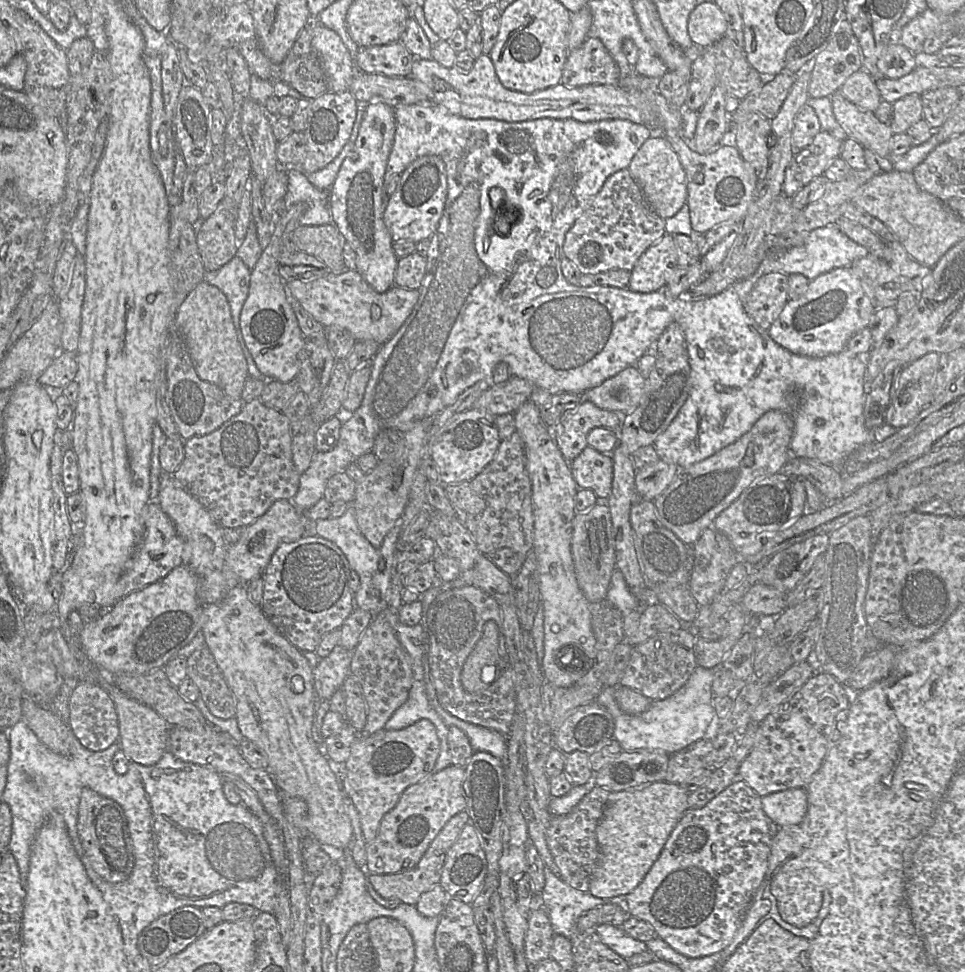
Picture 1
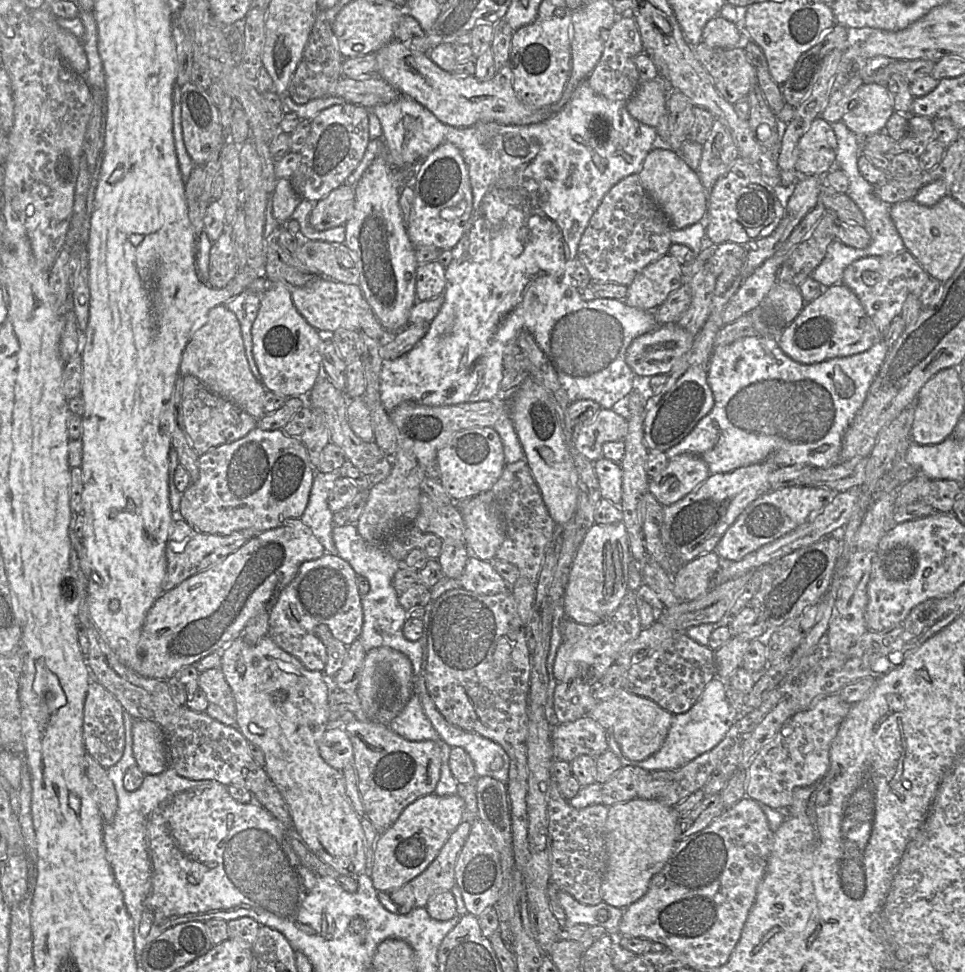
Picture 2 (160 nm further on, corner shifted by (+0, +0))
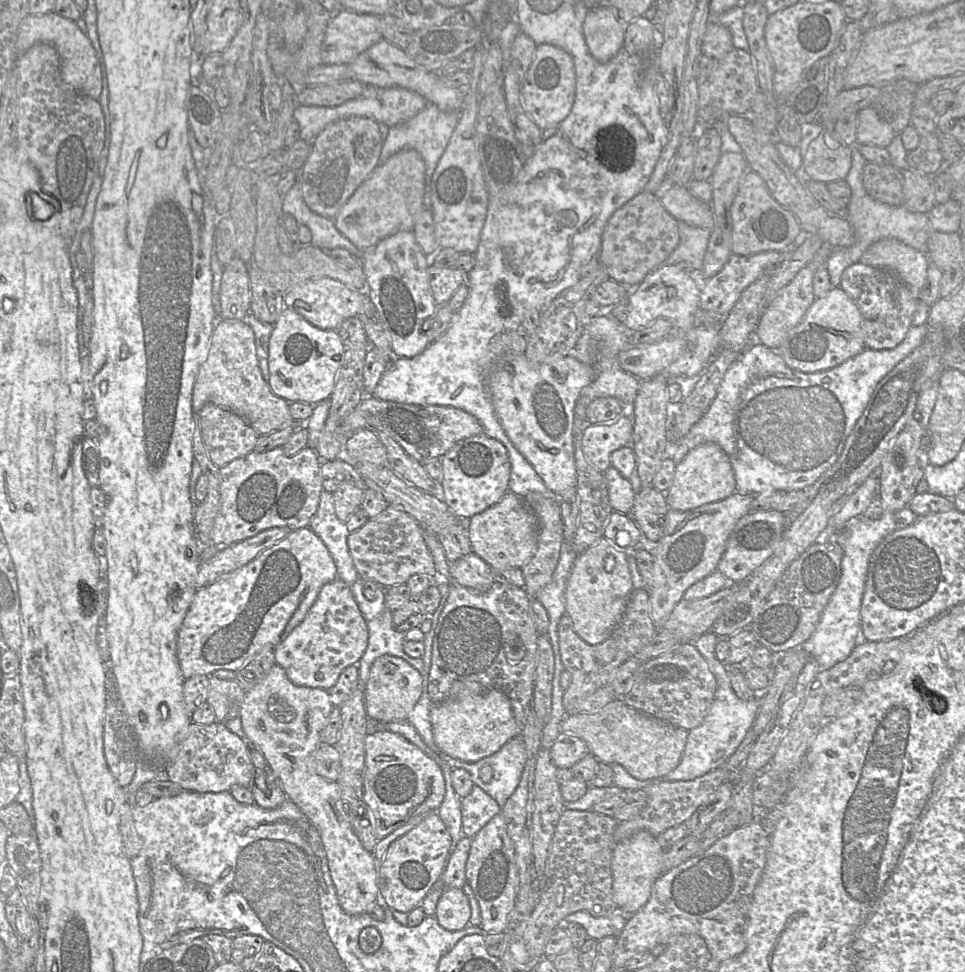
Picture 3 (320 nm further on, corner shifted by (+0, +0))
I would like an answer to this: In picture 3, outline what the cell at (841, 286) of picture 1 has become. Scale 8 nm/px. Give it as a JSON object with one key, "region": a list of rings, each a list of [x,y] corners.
{"region":[[[831,288],[824,298],[816,299],[802,321],[789,333],[778,352],[791,369],[814,373],[827,371],[859,355],[866,349],[861,313],[840,288]]]}

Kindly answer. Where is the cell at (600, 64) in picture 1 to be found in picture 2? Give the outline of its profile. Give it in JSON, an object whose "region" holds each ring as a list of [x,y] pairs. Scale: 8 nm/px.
{"region":[[[619,17],[609,32],[598,64],[585,81],[597,94],[606,99],[626,103],[640,85],[635,57],[642,52],[644,52],[644,47],[635,19]]]}

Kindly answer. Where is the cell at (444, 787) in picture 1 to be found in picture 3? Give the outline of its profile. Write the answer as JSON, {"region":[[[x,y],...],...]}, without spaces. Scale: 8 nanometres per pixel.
{"region":[[[426,812],[426,817],[413,829],[391,843],[378,866],[379,899],[390,910],[408,914],[420,907],[431,887],[441,876],[451,853],[451,836],[437,812]]]}

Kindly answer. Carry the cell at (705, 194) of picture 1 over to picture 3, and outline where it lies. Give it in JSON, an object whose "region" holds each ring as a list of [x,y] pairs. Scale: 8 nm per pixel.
{"region":[[[747,169],[741,177],[730,211],[731,249],[734,254],[752,255],[782,250],[804,232],[796,217],[771,196],[763,180],[751,169]]]}

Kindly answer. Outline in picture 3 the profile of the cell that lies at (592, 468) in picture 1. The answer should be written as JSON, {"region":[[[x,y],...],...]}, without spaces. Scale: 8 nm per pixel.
{"region":[[[612,466],[603,473],[603,476],[607,484],[609,503],[613,511],[630,515],[637,496],[630,480],[623,477]]]}

